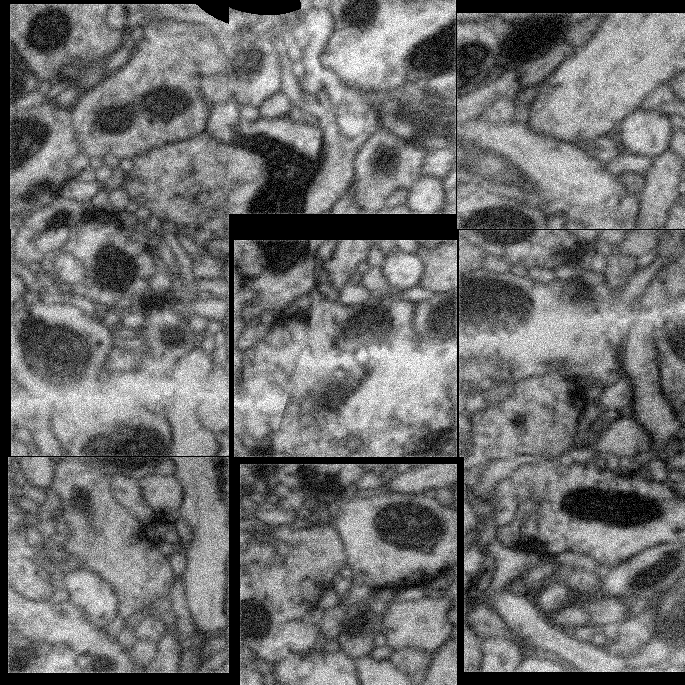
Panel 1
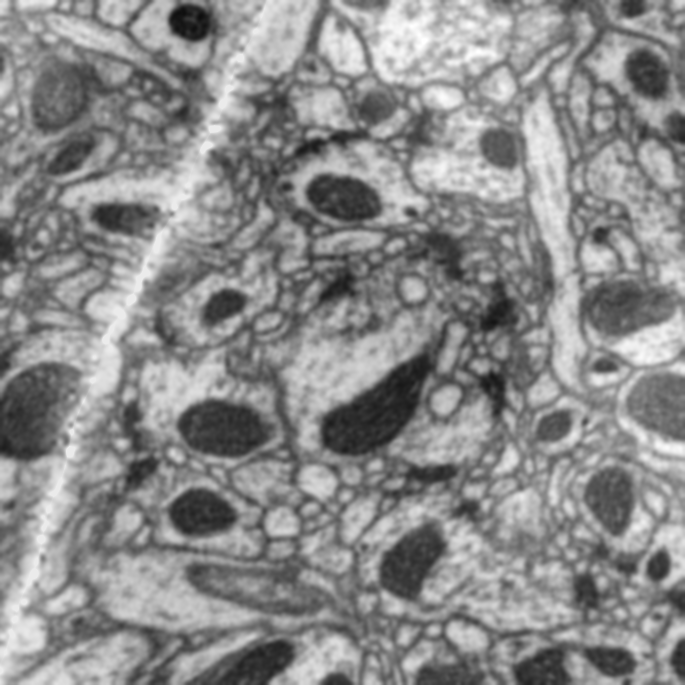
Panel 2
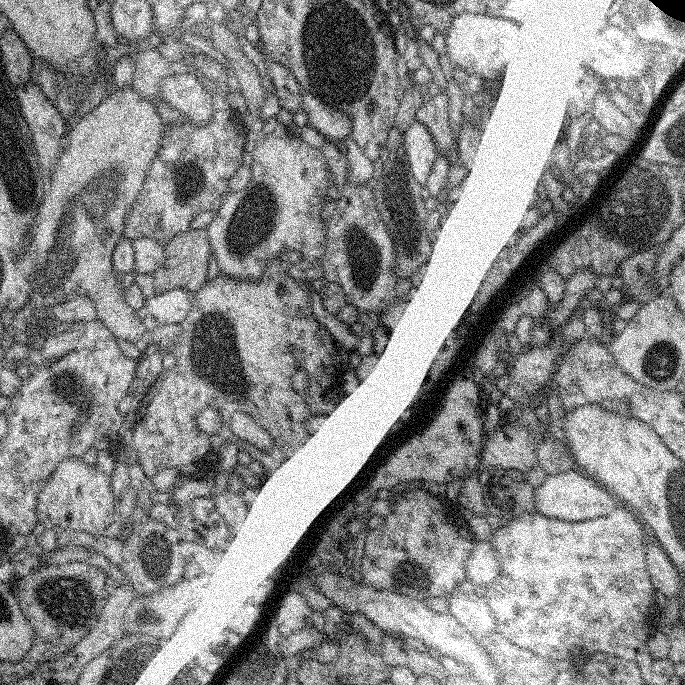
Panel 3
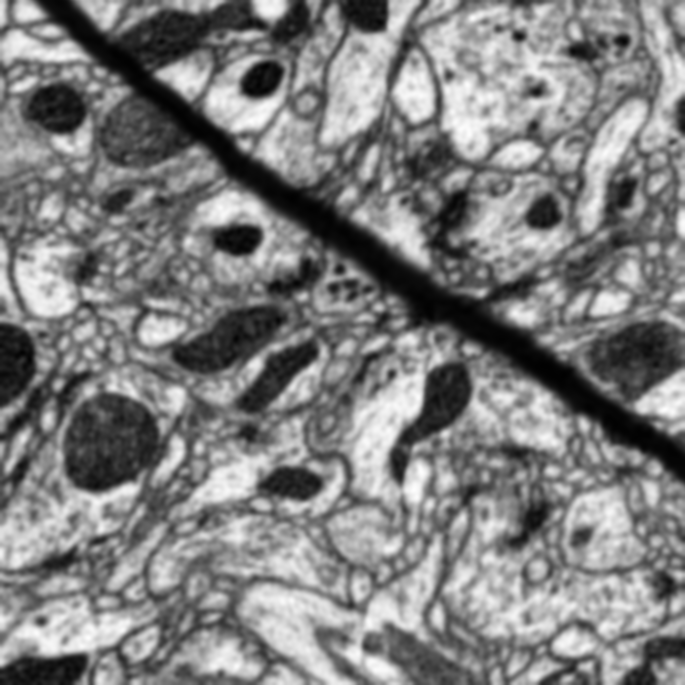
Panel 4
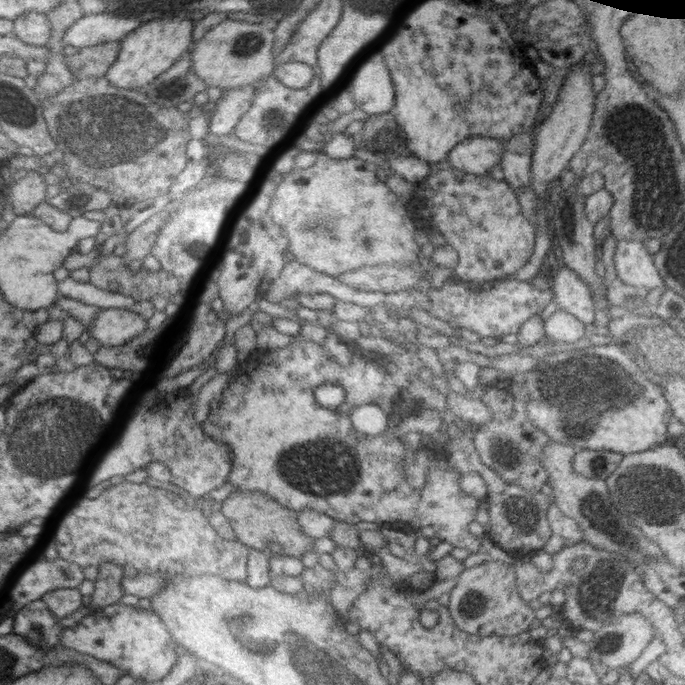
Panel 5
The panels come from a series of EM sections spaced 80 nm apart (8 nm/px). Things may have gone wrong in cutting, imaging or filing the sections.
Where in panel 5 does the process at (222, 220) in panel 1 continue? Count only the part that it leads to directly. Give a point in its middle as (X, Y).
(504, 667)

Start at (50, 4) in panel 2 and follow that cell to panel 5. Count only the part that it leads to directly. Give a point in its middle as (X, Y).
(94, 30)

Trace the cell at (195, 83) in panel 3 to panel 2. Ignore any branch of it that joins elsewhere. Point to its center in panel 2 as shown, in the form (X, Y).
(125, 524)

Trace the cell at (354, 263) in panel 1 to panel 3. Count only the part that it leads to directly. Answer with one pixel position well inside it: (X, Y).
(70, 248)

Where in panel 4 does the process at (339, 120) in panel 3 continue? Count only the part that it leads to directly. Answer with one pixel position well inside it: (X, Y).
(177, 454)

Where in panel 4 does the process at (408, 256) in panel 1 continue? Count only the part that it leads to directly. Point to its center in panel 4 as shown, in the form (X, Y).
(415, 481)

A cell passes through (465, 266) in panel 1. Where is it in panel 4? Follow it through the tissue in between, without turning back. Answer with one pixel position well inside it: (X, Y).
(363, 536)

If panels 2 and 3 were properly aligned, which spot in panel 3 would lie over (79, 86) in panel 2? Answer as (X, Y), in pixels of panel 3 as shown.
(633, 219)

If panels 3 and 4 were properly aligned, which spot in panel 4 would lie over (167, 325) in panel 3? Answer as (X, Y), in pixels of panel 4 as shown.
(428, 471)

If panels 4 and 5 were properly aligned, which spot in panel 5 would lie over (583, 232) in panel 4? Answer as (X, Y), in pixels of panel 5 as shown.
(534, 244)

